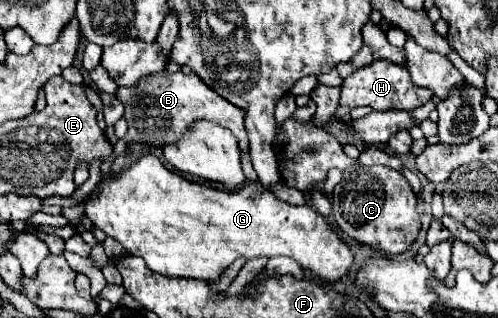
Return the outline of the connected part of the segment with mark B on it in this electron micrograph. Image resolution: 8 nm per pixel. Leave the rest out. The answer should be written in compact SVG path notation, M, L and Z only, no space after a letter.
M155 73L149 77L143 77L137 85L125 89L119 87L117 97L125 105L125 119L129 123L129 131L125 135L127 143L143 143L147 147L163 147L169 143L179 141L193 123L205 119L213 121L225 129L229 129L237 141L241 153L249 153L249 139L245 131L245 111L221 95L217 95L213 89L209 89L195 73Z

